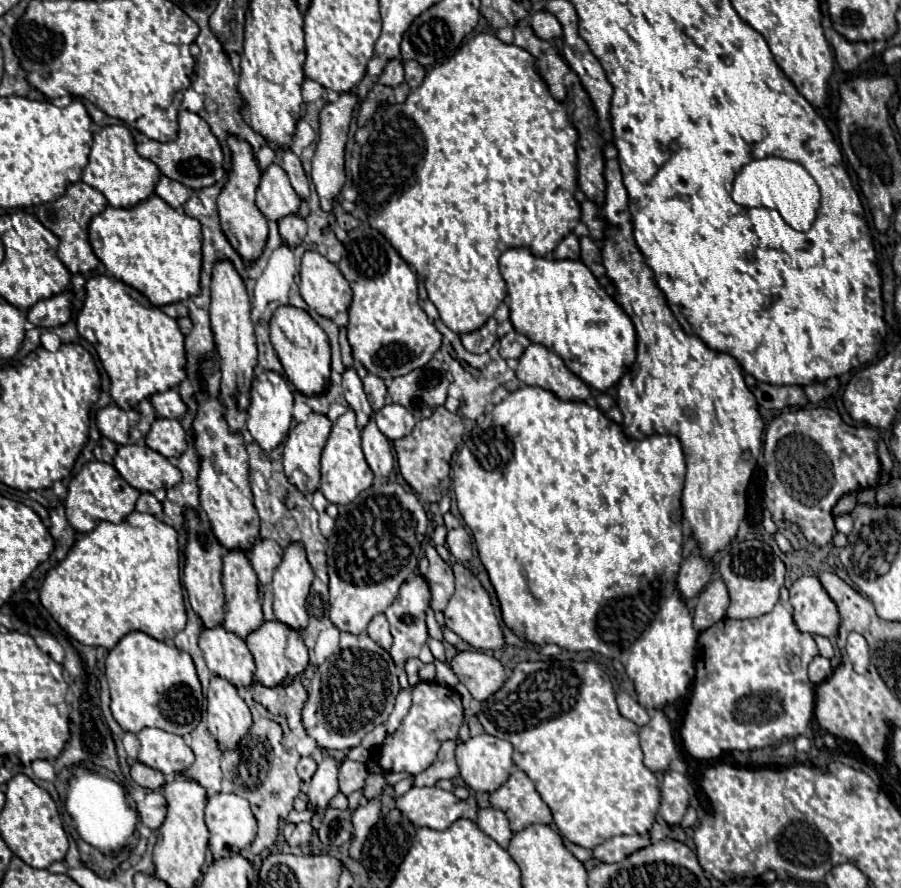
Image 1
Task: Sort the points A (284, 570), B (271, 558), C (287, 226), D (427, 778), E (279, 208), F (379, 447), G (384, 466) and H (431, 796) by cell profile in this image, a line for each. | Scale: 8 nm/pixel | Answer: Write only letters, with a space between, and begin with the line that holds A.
A
B
C
D
E
F G
H

